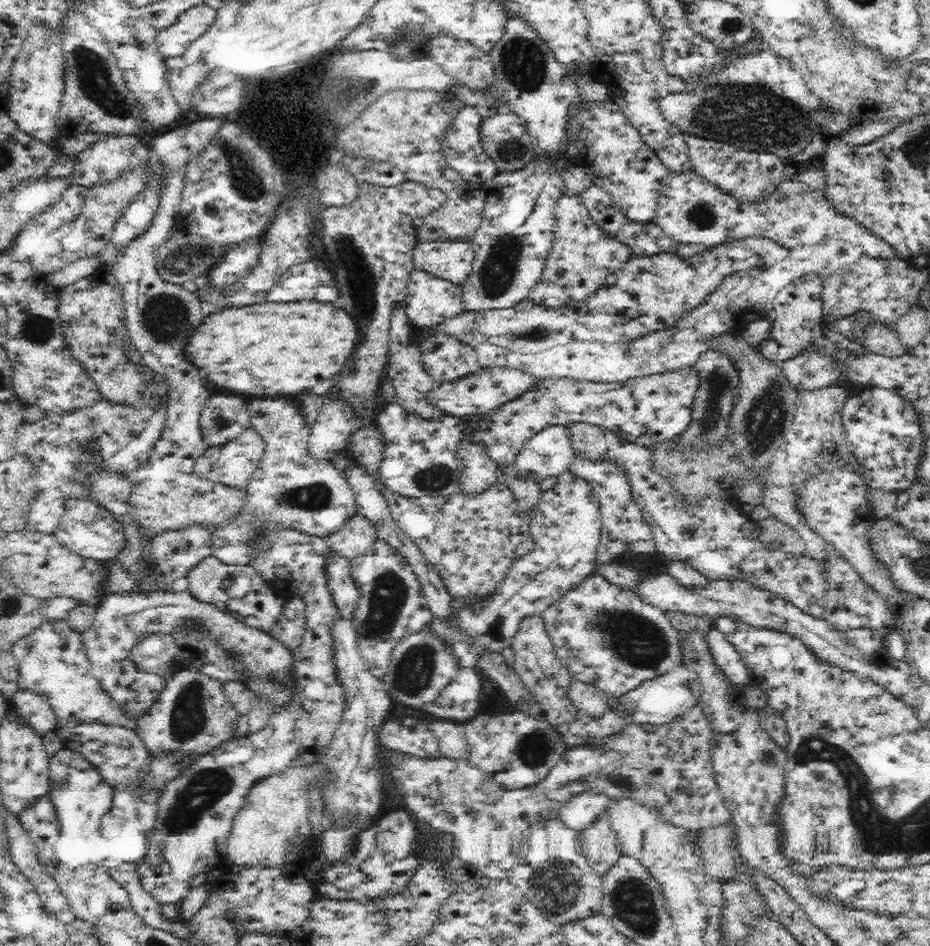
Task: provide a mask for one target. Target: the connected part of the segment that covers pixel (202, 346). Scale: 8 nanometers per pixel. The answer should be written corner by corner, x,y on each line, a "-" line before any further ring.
304,300
304,302
266,302
252,304
242,308
228,308
222,312
214,312
204,318
200,326
188,336
186,342
186,362
195,370
204,370
208,380
220,388
236,394
250,396
276,396
276,394
294,394
312,388
318,380
328,380
336,376
336,372
344,366
346,358
352,354
356,346
358,334
352,318
342,310
332,310
332,316
326,316
326,306

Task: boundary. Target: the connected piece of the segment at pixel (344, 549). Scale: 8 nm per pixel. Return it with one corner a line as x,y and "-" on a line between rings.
361,515
352,518
352,520
350,520
350,522
342,528
342,530
325,537
328,540
334,554
342,558
349,559
352,562
364,556
368,550
371,550
372,544
376,543
380,538
378,536
377,528

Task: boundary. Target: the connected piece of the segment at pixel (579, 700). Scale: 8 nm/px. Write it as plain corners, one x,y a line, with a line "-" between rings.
572,680
567,696
584,718
604,716
608,712
610,697
594,685

